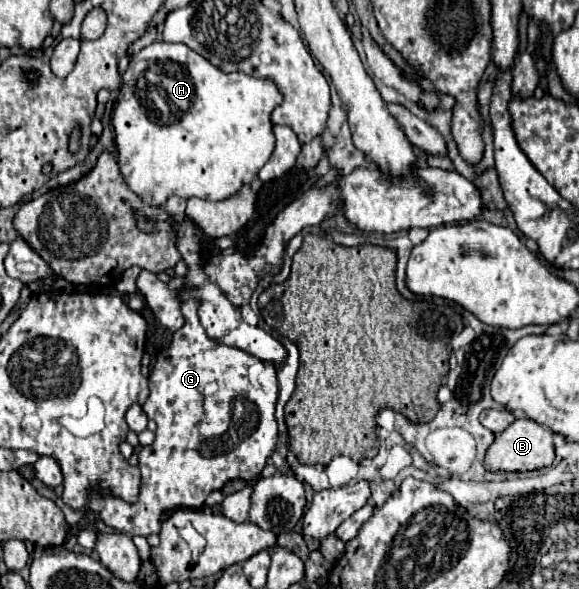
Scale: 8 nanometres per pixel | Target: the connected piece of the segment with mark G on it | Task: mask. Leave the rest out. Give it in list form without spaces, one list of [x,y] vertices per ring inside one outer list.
[[[190,299],[182,303],[184,327],[172,335],[170,347],[156,357],[154,369],[148,377],[150,381],[150,397],[142,405],[146,415],[158,423],[156,439],[152,445],[146,445],[138,453],[138,467],[140,467],[140,491],[136,503],[124,503],[120,497],[108,495],[106,489],[94,487],[88,495],[88,507],[112,529],[126,533],[126,535],[142,535],[148,537],[150,533],[160,533],[162,515],[168,515],[174,509],[188,507],[200,509],[206,497],[214,489],[222,489],[232,479],[252,479],[260,475],[268,457],[276,449],[278,441],[278,423],[274,417],[274,405],[278,399],[278,379],[274,363],[260,361],[258,357],[218,345],[216,341],[208,339],[204,333],[196,311],[200,301]]]

